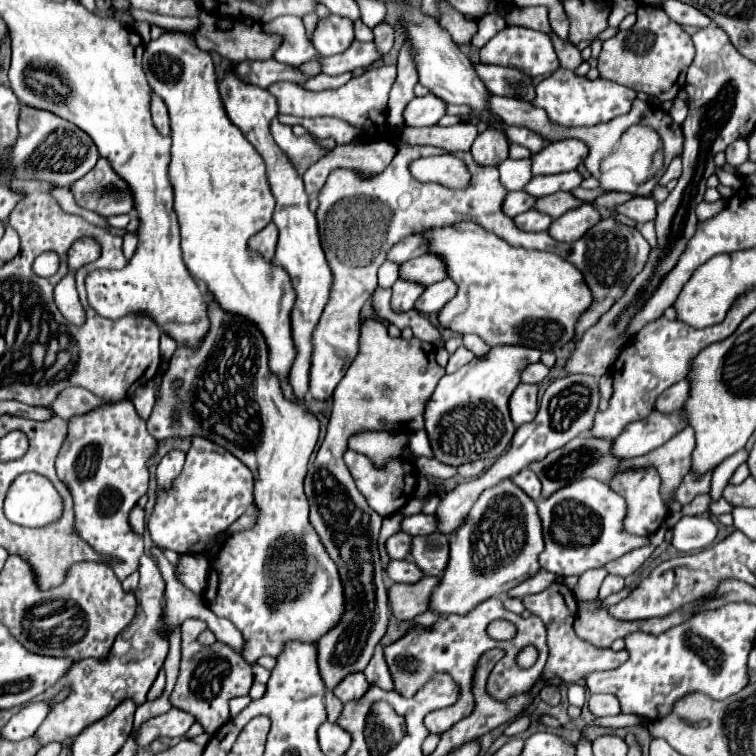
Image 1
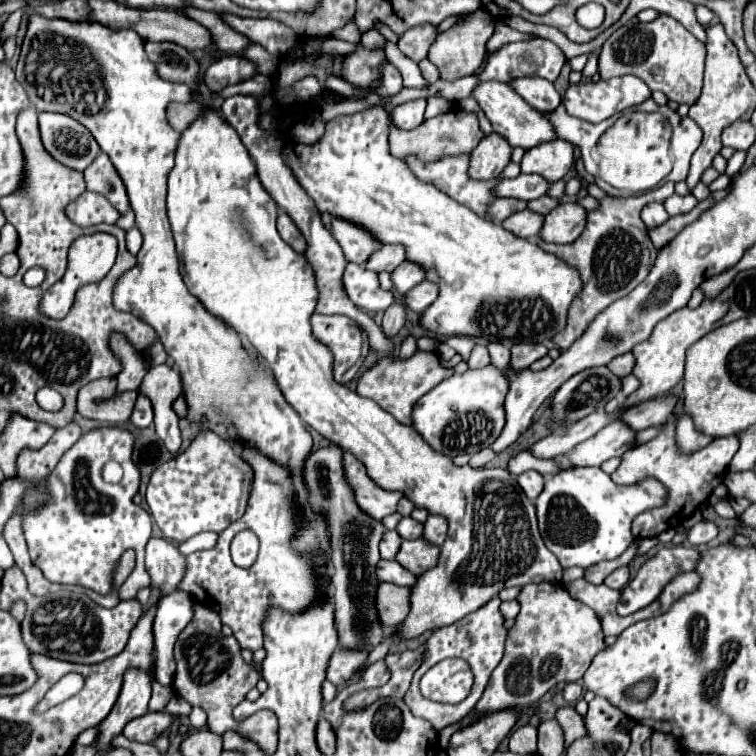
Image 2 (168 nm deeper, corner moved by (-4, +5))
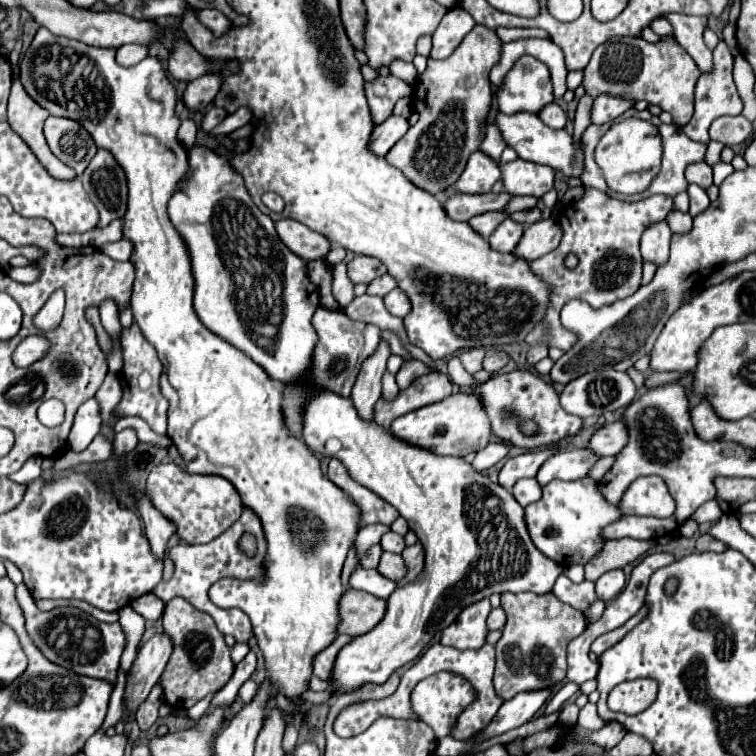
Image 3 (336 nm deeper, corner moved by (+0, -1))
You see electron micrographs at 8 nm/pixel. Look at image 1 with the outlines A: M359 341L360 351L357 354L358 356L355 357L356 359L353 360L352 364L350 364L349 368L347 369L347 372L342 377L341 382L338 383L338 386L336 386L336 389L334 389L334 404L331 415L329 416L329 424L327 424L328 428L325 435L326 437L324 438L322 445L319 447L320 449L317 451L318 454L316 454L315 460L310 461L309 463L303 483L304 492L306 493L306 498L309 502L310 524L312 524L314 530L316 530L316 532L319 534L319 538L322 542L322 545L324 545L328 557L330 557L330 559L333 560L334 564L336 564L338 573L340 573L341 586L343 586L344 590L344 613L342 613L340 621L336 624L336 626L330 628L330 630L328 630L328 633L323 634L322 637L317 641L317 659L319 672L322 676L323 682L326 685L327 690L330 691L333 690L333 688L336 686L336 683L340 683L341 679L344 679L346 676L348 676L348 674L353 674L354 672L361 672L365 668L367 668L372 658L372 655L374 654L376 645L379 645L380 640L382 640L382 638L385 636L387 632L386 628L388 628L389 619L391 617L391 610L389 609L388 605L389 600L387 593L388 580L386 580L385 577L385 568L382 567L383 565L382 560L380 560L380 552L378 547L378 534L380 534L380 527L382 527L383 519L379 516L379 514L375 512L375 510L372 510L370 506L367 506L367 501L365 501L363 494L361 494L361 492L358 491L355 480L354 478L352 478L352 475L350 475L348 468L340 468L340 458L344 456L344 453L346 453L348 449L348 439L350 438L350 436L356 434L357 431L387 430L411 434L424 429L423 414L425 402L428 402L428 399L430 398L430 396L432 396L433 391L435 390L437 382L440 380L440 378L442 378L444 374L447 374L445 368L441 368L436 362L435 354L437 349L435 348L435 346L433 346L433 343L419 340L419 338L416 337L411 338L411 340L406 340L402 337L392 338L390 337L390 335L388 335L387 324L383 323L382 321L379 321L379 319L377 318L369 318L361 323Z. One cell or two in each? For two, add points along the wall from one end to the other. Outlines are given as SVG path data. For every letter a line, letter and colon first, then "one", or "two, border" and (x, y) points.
A: one

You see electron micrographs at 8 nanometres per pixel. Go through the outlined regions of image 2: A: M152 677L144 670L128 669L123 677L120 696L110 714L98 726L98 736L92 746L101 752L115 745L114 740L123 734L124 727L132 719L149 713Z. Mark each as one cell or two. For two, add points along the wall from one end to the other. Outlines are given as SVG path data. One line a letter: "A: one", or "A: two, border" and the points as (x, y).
A: one

